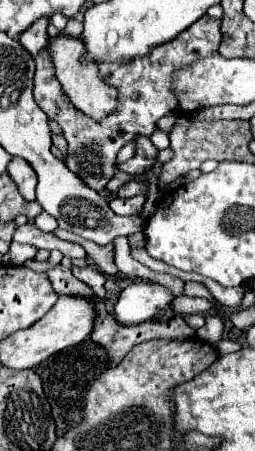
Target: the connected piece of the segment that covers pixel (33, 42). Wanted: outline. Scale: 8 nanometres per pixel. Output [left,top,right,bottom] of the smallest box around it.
[19,20,49,56]

